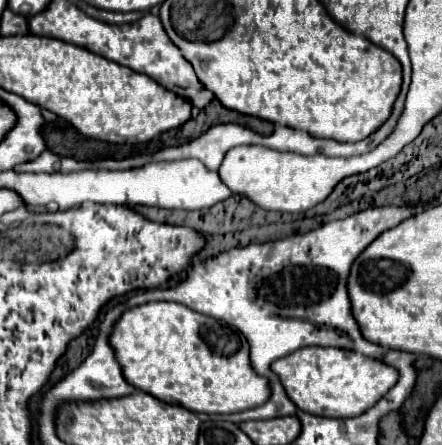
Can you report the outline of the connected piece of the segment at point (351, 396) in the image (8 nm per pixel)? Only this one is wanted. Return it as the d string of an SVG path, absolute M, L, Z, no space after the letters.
M302 347L272 363L298 409L322 417L356 417L378 403L398 381L398 371L384 361L338 347Z

